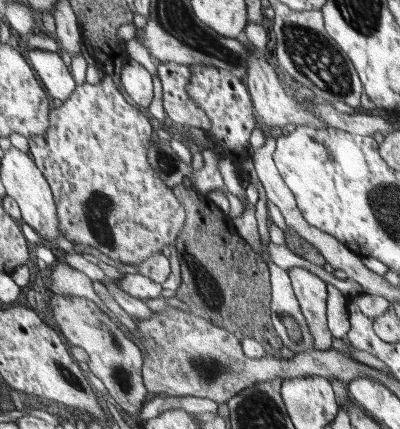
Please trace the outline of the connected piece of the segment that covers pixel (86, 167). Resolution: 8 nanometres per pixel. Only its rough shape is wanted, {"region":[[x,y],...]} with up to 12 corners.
{"region":[[111,76],[77,85],[30,155],[60,228],[126,265],[186,207]]}

